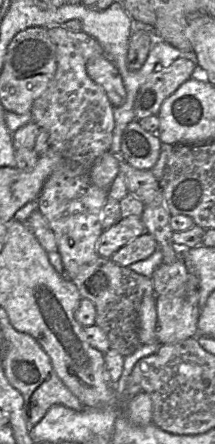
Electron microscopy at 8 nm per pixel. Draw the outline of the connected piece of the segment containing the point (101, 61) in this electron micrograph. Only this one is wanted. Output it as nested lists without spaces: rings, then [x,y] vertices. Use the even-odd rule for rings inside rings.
[[[106,55],[91,58],[87,63],[87,74],[104,88],[113,107],[125,103],[126,89],[122,77],[115,64]]]

